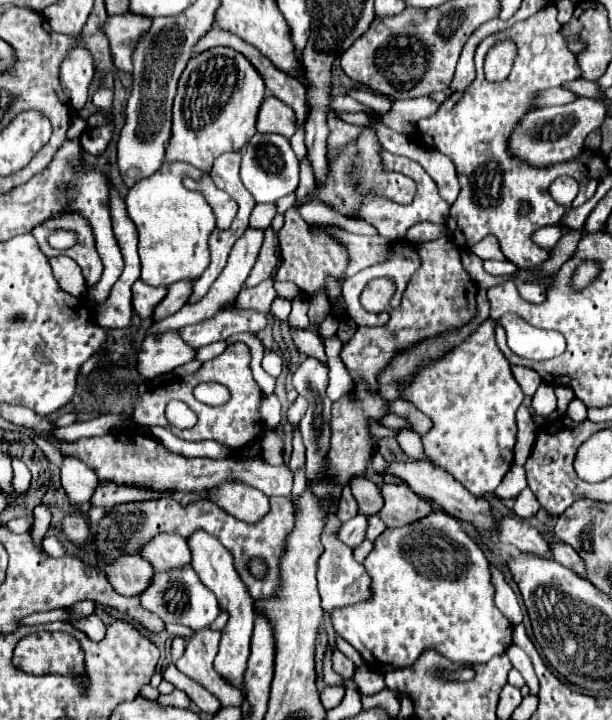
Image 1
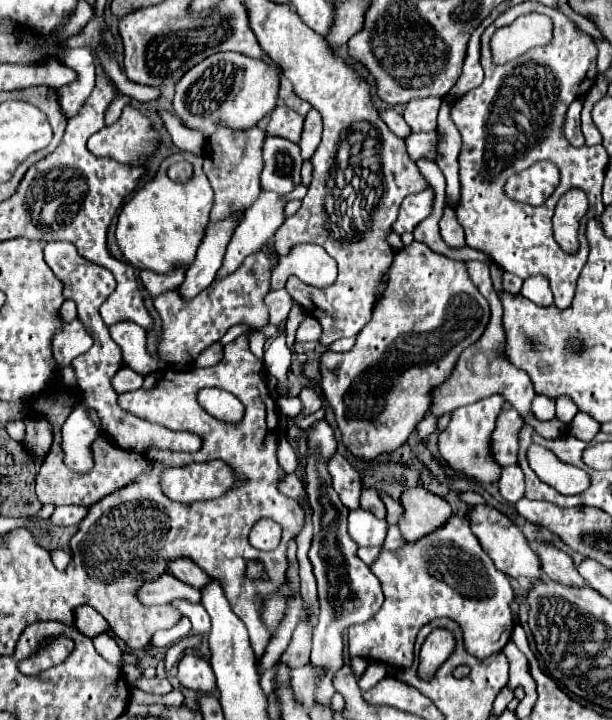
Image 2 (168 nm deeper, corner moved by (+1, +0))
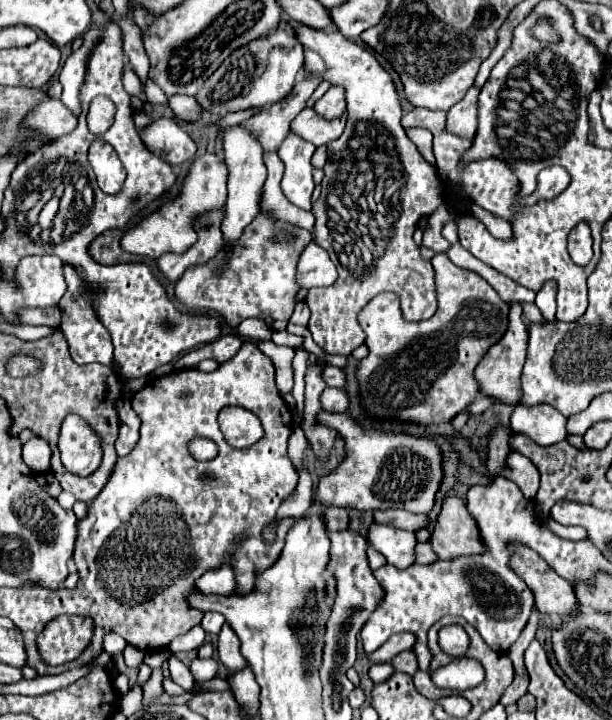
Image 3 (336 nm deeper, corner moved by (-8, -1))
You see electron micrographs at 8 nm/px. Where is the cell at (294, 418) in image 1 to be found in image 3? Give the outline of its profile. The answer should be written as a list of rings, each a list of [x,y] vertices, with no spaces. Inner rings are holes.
[[[327,388],[321,394],[321,404],[327,412],[347,412],[349,410],[349,396],[341,388]]]

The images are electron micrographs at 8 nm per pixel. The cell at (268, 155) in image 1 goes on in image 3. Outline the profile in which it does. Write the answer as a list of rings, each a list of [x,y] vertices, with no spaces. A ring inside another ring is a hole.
[[[289,132],[279,148],[279,158],[285,162],[285,176],[281,180],[281,190],[285,198],[303,208],[311,210],[313,176],[311,176],[311,156],[315,146],[305,142],[301,136]]]

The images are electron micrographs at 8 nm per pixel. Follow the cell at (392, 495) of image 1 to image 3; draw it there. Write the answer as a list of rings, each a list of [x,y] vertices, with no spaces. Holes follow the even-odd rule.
[[[445,498],[431,536],[431,546],[441,560],[485,552],[477,524],[461,498]]]

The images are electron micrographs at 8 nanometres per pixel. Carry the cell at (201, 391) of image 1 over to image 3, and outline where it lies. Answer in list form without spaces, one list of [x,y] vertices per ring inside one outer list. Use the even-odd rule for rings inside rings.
[[[239,406],[223,408],[219,414],[219,426],[227,444],[233,448],[249,448],[264,435],[259,418]]]

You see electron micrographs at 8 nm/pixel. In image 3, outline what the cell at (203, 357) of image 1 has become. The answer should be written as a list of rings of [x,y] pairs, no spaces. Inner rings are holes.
[[[255,318],[243,320],[243,322],[237,326],[237,332],[239,332],[239,336],[245,338],[245,340],[271,338],[271,330],[265,326],[265,322],[263,322],[263,320],[255,320]]]

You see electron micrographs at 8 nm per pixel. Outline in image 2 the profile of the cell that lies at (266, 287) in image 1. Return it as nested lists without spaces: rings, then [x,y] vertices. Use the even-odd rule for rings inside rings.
[[[296,245],[272,271],[270,291],[282,289],[290,275],[314,287],[328,287],[336,281],[336,261],[320,245]]]

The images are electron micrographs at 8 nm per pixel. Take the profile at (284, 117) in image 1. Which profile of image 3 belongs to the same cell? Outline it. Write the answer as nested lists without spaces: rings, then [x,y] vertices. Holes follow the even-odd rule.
[[[305,108],[291,122],[291,130],[305,138],[307,142],[311,142],[313,146],[321,146],[337,140],[345,130],[345,122],[347,114],[341,114],[341,118],[335,120],[327,120],[321,118],[321,114],[317,114],[313,108]]]

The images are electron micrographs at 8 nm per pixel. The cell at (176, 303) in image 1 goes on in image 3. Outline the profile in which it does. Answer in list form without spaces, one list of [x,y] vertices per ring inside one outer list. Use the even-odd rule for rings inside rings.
[[[227,126],[221,128],[221,142],[223,142],[223,154],[225,154],[225,164],[229,168],[229,196],[225,202],[225,220],[223,220],[223,234],[231,242],[235,242],[243,228],[253,222],[253,218],[261,212],[261,194],[263,194],[263,184],[267,178],[267,168],[263,162],[263,148],[257,142],[257,136],[245,130],[243,126]]]

